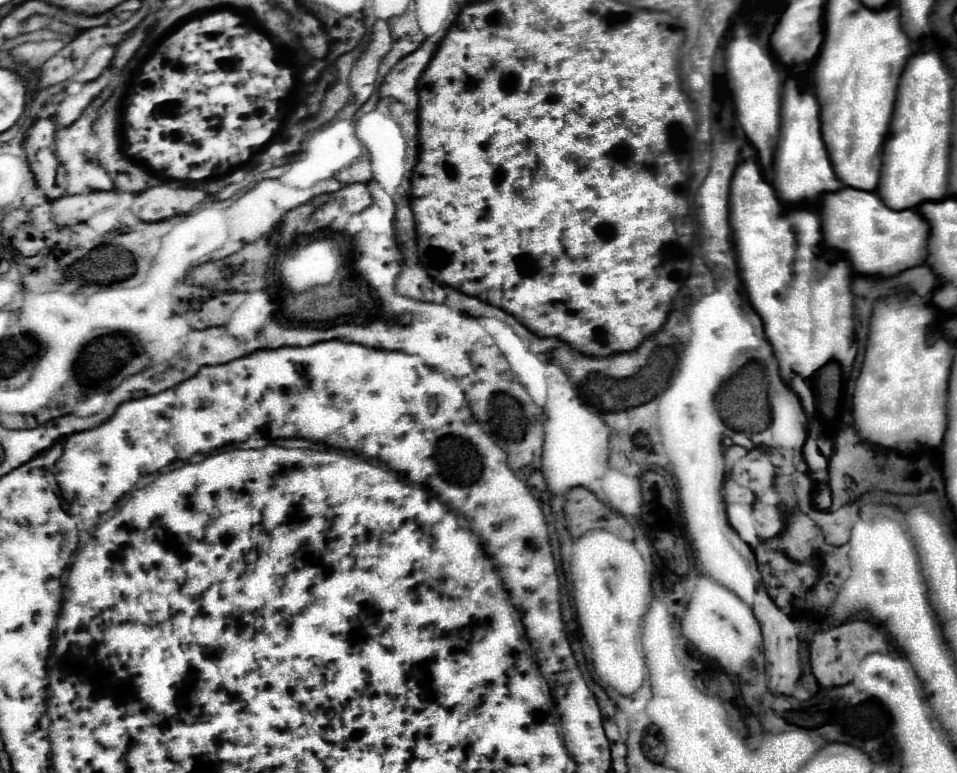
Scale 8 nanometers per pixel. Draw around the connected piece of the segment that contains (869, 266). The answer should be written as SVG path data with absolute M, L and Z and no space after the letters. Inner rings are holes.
M842 188L822 196L820 210L824 240L832 250L840 250L858 274L898 274L924 262L928 246L928 222L914 210L892 210L876 192Z

